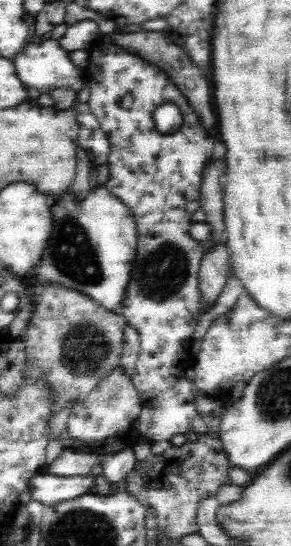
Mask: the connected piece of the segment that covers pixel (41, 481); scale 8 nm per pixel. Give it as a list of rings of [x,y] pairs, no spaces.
[[[49,472],[37,474],[27,484],[30,498],[49,507],[63,500],[71,500],[79,494],[92,492],[95,486],[93,475],[60,477]]]

